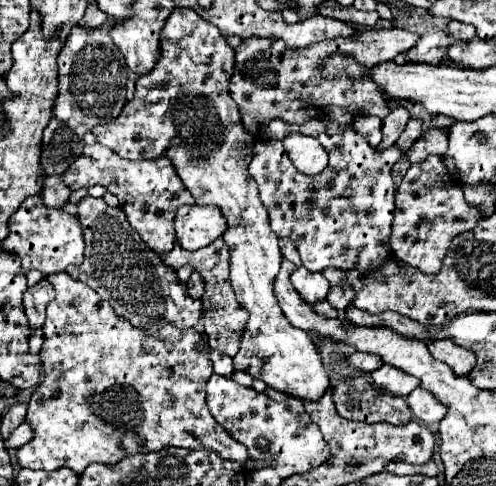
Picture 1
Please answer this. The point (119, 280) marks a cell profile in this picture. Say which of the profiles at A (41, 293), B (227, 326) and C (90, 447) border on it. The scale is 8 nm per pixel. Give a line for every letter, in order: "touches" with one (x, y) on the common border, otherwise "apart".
A: apart
B: touches (166, 265)
C: touches (107, 302)

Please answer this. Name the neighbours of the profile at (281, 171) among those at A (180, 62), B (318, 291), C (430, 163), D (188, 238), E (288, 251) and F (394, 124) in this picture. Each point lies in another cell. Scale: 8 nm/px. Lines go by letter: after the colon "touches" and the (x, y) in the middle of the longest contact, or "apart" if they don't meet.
A: touches (259, 193)
B: touches (309, 269)
C: touches (392, 223)
D: apart
E: touches (295, 247)
F: touches (383, 150)

